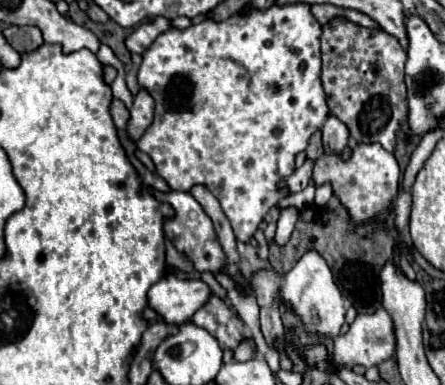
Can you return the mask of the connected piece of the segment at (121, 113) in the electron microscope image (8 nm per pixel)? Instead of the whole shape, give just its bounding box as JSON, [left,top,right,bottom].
[110,99,128,129]

